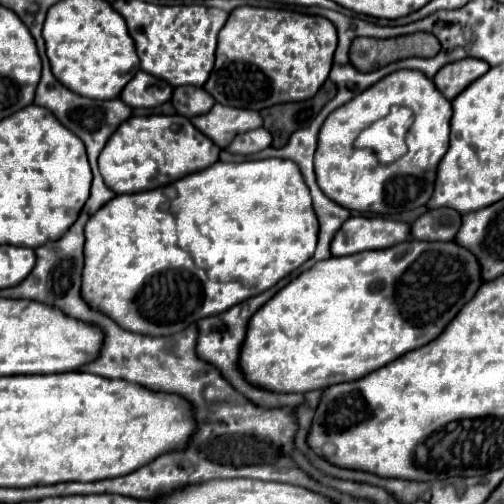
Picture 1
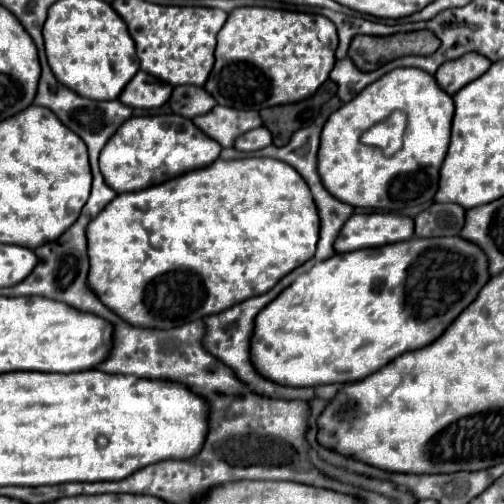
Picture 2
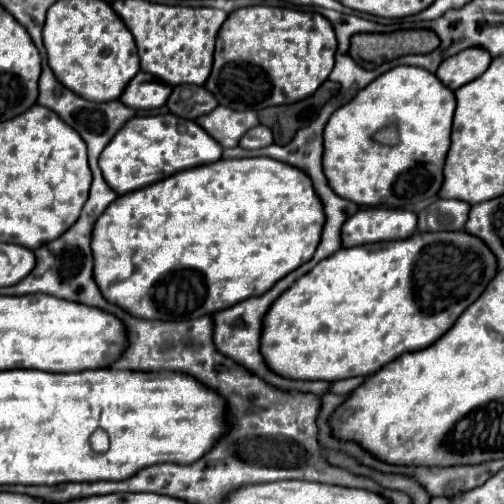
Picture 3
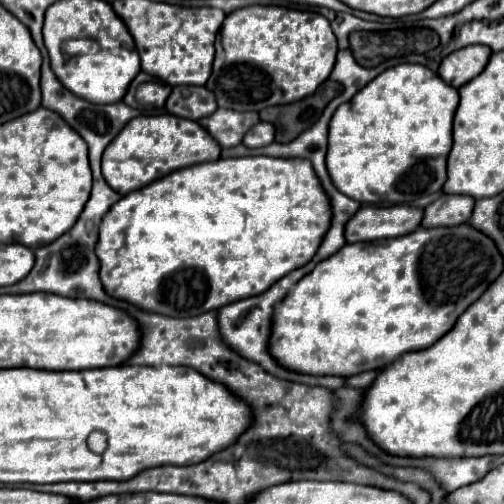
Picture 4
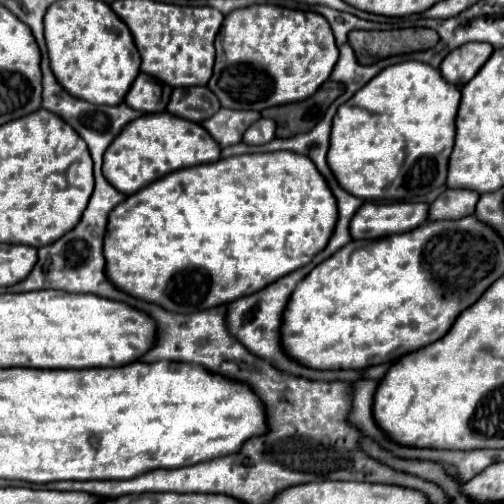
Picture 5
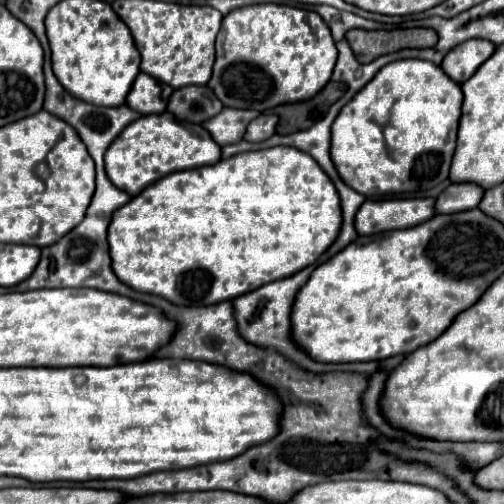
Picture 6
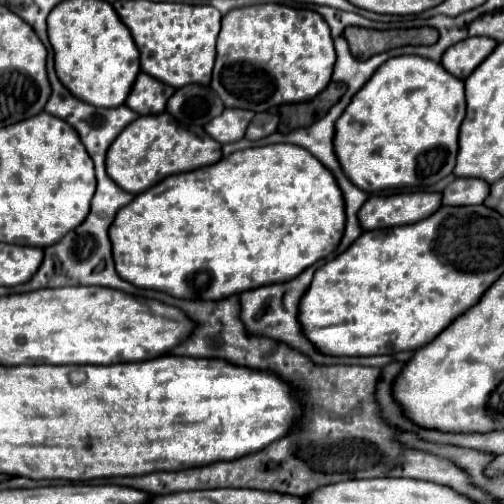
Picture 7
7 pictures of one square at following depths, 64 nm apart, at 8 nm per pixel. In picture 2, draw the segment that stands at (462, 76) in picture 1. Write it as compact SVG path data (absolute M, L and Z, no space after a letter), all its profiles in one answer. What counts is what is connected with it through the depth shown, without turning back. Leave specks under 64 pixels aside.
M468 54L462 56L458 60L452 62L444 62L438 72L436 72L436 82L440 84L440 88L454 96L460 88L464 88L468 82L476 80L478 76L482 76L488 68L490 68L490 60L486 56L480 54Z

